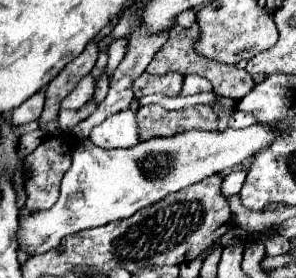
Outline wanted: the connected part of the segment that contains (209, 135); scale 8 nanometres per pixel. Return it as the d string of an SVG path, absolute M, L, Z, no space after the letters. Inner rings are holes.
M252 125L246 129L226 131L186 131L174 137L158 137L142 141L128 149L102 149L94 147L88 139L80 143L72 153L72 167L66 171L60 197L54 207L44 211L20 209L18 215L18 245L32 255L46 253L58 247L60 239L82 229L106 225L132 217L136 211L176 193L188 185L194 185L214 173L236 167L250 159L258 149L268 147L274 141L274 129Z

